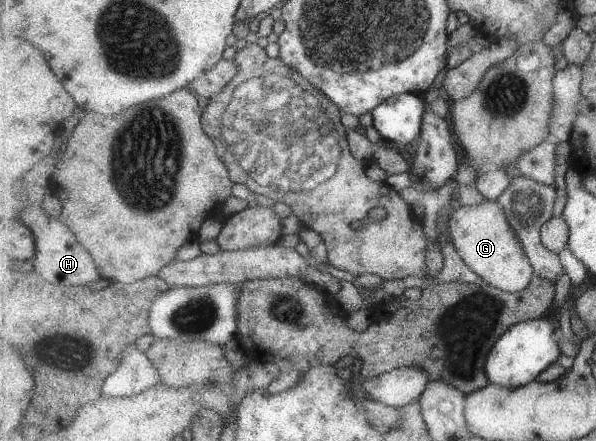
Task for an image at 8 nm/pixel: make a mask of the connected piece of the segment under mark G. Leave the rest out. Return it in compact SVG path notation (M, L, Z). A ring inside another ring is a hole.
M484 200L473 206L452 209L449 226L453 242L461 258L482 276L485 283L501 291L516 293L531 286L535 269L520 236L515 232L503 206L498 200Z

